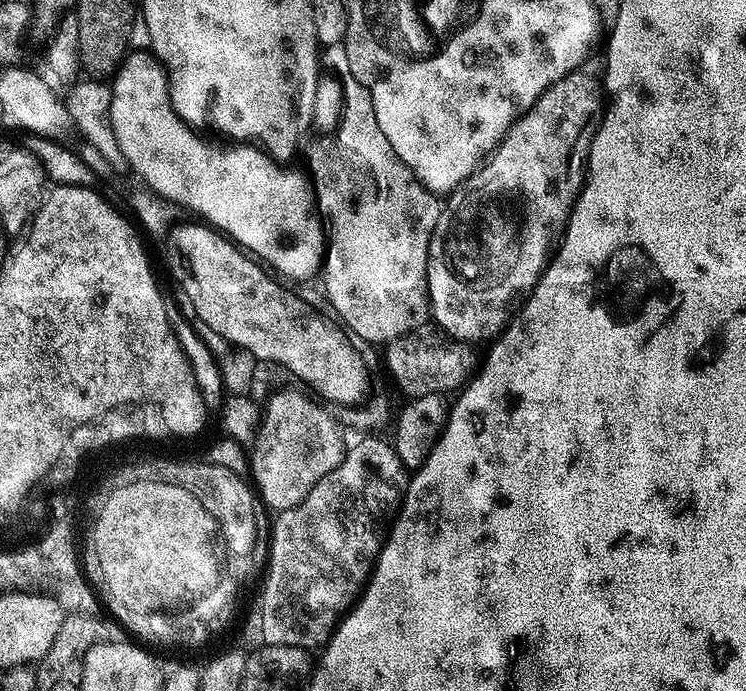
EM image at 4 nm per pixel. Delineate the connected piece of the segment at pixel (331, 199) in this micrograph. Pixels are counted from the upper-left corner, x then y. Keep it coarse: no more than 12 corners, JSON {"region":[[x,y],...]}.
{"region":[[370,90],[310,171],[324,292],[357,341],[429,323],[442,204],[394,154]]}

